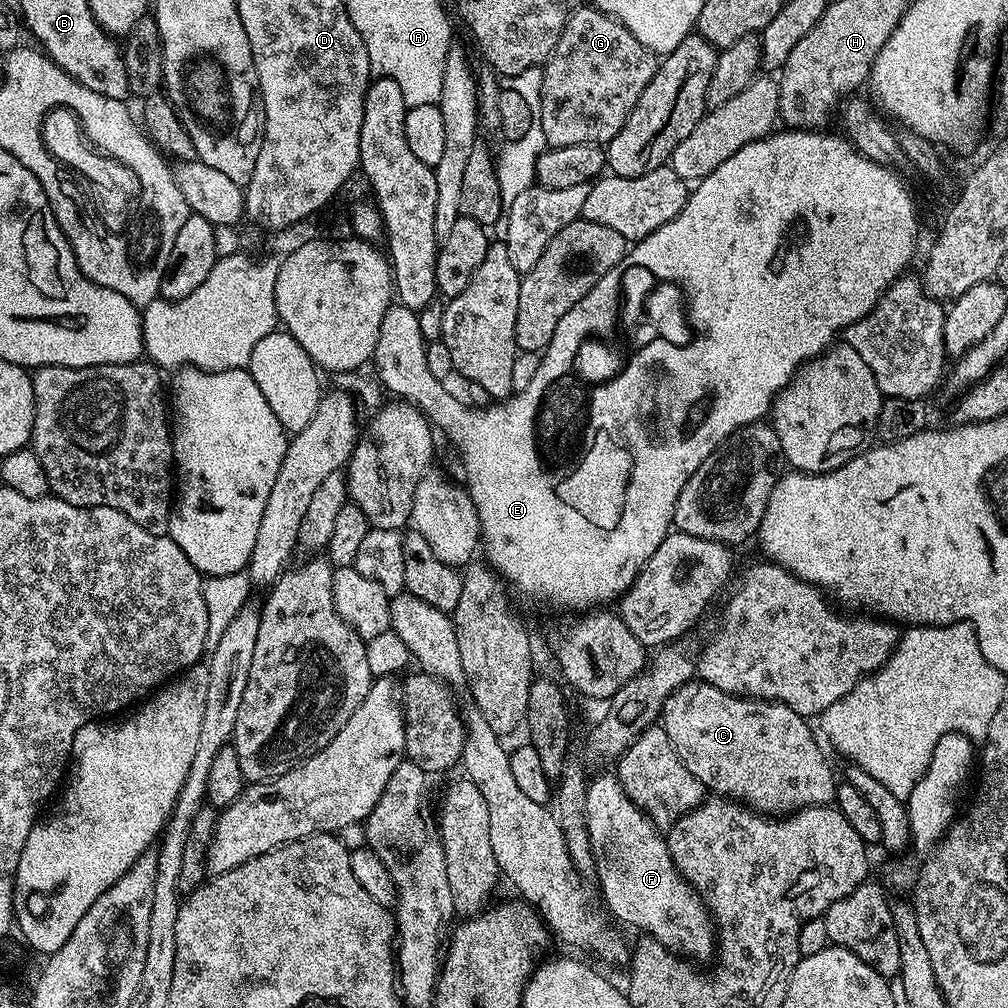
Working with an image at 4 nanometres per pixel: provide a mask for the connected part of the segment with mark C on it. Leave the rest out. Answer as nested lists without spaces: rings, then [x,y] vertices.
[[[693,678],[678,690],[671,692],[666,698],[662,713],[662,727],[666,730],[678,758],[682,758],[682,762],[686,762],[686,770],[690,770],[690,774],[694,774],[694,778],[698,778],[709,793],[726,796],[730,800],[735,800],[751,808],[753,812],[769,818],[783,818],[793,812],[800,812],[803,808],[828,806],[835,801],[838,777],[832,773],[832,768],[828,765],[828,760],[824,757],[824,752],[820,749],[820,744],[816,741],[816,736],[812,733],[812,728],[808,724],[811,723],[805,717],[800,716],[794,710],[790,710],[784,704],[732,696],[728,692],[718,690],[718,686],[710,686],[699,678]]]

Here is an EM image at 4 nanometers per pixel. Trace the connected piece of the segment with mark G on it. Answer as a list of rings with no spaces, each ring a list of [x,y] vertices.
[[[581,6],[573,10],[552,55],[542,68],[544,77],[540,80],[538,119],[542,122],[547,143],[554,148],[579,144],[607,145],[622,130],[638,98],[642,98],[642,90],[650,86],[657,67],[657,53],[642,46],[642,42],[638,42],[638,38],[634,38],[634,34],[630,34],[630,30],[622,26],[622,22],[591,6]]]

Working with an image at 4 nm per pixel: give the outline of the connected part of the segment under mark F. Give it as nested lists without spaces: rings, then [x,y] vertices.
[[[615,775],[600,776],[597,780],[595,777],[589,783],[586,794],[586,826],[590,830],[590,846],[596,863],[594,880],[595,883],[600,883],[600,892],[604,895],[603,907],[621,925],[633,924],[634,927],[641,928],[644,931],[641,933],[657,940],[661,949],[696,962],[708,960],[711,956],[713,959],[718,952],[718,933],[708,905],[696,891],[696,887],[674,866],[668,841],[661,829],[624,793],[624,787]]]

